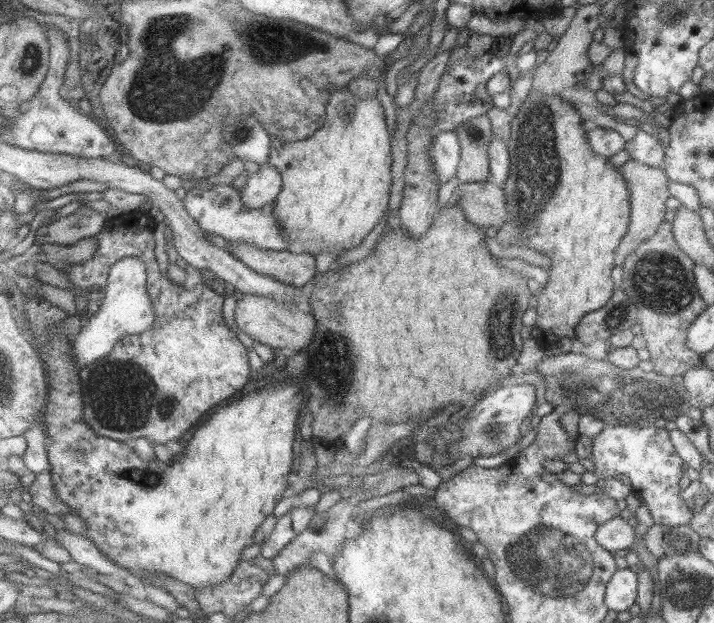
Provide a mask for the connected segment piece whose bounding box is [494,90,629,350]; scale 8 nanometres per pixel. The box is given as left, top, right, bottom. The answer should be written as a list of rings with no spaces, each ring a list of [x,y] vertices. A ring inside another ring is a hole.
[[[529,91],[520,104],[505,142],[509,151],[509,168],[500,185],[505,197],[505,220],[495,234],[501,248],[522,242],[525,248],[545,254],[551,260],[547,282],[536,296],[537,317],[531,323],[530,337],[542,348],[554,349],[561,338],[575,338],[575,327],[587,314],[599,310],[612,296],[610,272],[615,266],[614,252],[628,225],[629,191],[618,172],[607,160],[597,156],[586,143],[582,119],[565,97],[543,96]]]

